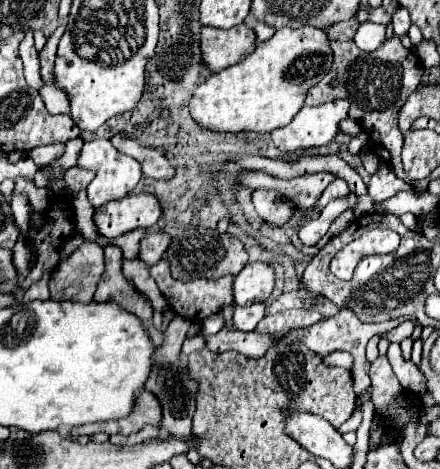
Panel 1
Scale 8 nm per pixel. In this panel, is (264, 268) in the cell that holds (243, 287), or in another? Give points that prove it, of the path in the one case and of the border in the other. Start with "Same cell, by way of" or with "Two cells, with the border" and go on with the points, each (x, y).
Same cell, by way of (254, 279)

